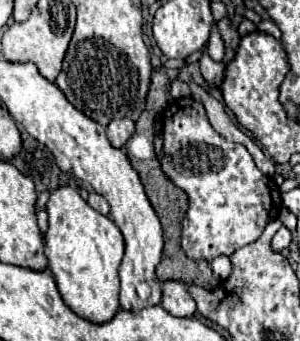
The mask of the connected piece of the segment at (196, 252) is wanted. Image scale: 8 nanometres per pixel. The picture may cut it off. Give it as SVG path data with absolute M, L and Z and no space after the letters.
M183 96L173 100L163 112L163 150L165 162L169 164L167 176L173 180L177 188L181 188L189 198L189 210L183 218L183 234L181 248L193 260L213 260L215 256L231 256L235 250L255 242L265 230L267 222L277 216L281 208L279 186L273 178L265 176L253 162L253 156L247 152L243 144L227 142L209 122L205 114L205 106L193 96Z

